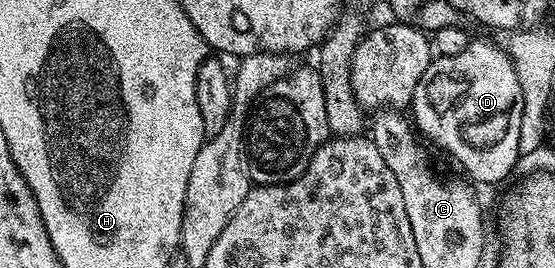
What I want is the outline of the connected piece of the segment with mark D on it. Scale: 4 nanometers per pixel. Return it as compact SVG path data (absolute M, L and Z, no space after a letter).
M475 39L458 55L435 57L429 63L429 67L425 67L421 83L417 83L417 91L411 100L409 113L413 118L414 128L422 136L424 133L437 148L444 149L472 177L470 180L476 186L495 185L498 181L505 180L514 171L515 164L521 160L519 140L523 96L521 83L517 83L517 71L511 62L511 54L504 46L502 49L491 41Z

